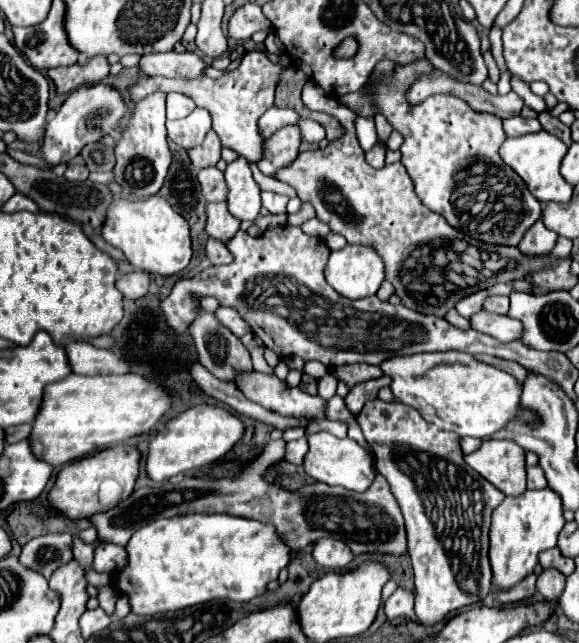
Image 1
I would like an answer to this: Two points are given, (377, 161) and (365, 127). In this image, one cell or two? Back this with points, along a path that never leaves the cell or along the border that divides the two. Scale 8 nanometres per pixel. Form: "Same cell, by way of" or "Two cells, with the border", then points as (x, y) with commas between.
Two cells, with the border (365, 153), (370, 151), (370, 149), (372, 149), (372, 147), (374, 147), (374, 145), (376, 145), (377, 142), (379, 142)

